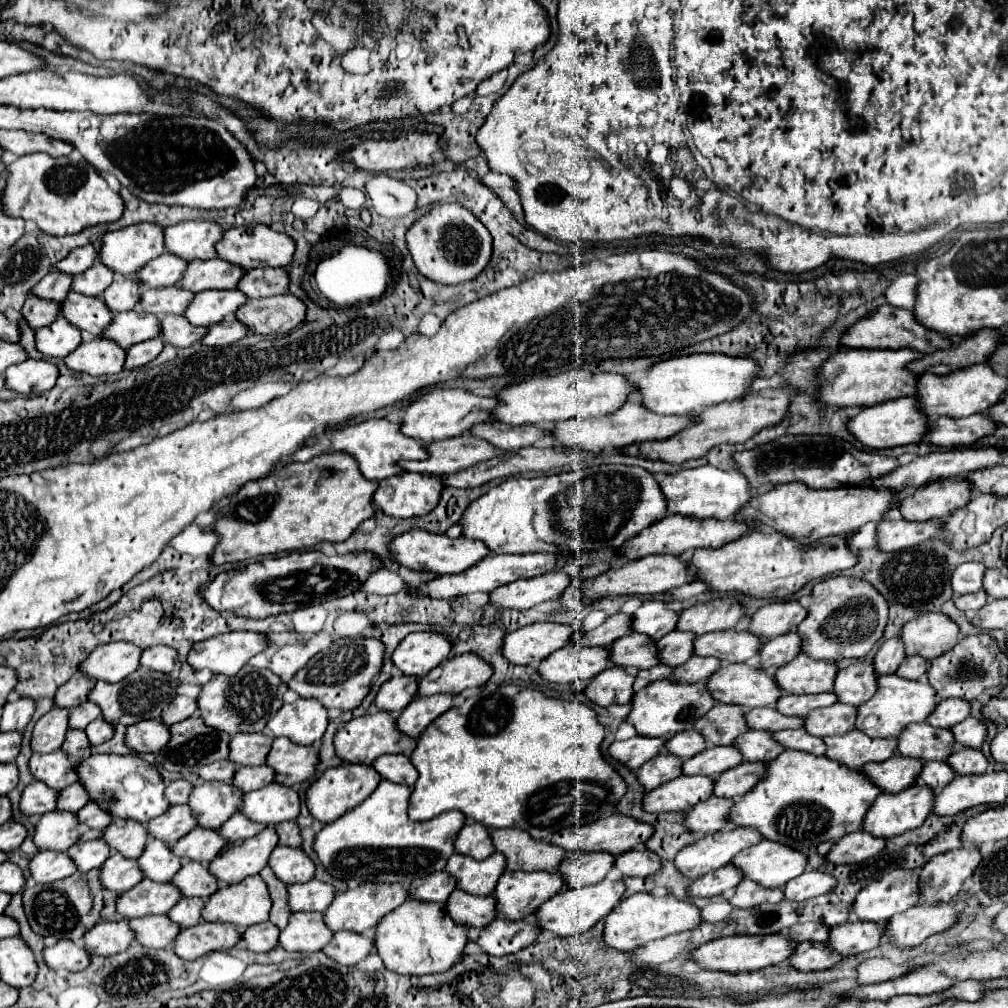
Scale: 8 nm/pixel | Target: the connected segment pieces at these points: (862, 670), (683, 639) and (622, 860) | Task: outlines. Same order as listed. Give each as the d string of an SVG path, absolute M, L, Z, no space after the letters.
M866 661L842 669L836 675L836 683L834 683L834 693L838 695L838 701L856 707L868 701L876 693L876 689L878 689L876 669L872 669L872 663Z
M670 631L662 639L658 639L656 645L660 651L662 663L678 667L684 661L688 661L694 655L692 653L692 641L694 639L696 637L692 637L692 633L680 633L680 631Z
M636 847L616 857L616 867L624 877L650 877L660 871L662 863L656 853L648 853L644 847Z

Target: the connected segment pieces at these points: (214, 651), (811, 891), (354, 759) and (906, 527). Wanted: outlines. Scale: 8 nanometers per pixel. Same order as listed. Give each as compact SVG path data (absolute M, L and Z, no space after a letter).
M230 631L194 645L188 655L188 663L194 671L210 669L218 675L234 675L266 647L268 637L264 633Z
M806 871L794 881L788 881L788 885L784 887L784 895L788 901L806 901L830 893L834 887L836 887L836 879L830 873Z
M376 711L364 717L356 717L350 723L346 723L334 737L336 753L344 759L344 763L362 763L372 765L376 757L382 757L386 753L404 753L412 751L416 747L414 737L404 737L400 729L396 729L396 713L390 711Z
M880 521L878 523L878 547L882 551L900 551L912 545L920 545L942 533L942 521Z

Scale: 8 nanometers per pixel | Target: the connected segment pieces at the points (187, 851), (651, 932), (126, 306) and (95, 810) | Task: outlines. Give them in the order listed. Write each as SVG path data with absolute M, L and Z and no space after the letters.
M194 827L186 837L182 837L176 845L172 845L172 851L184 859L190 861L200 861L208 863L216 853L220 853L226 847L228 841L216 833L216 829L204 829L204 827Z
M636 893L632 897L620 901L620 905L616 905L612 909L612 913L606 917L604 941L618 951L634 951L648 941L656 941L656 939L668 937L672 933L696 929L702 923L700 913L702 911L694 903L682 901L674 895L654 897L650 893Z
M114 277L114 283L104 291L104 301L112 311L130 311L138 305L142 285L136 277Z
M92 801L84 809L78 811L78 819L80 819L80 823L86 823L88 827L100 829L100 831L104 831L106 825L112 823L112 817L108 817L108 813L104 813L104 809L100 809L100 805L96 805Z

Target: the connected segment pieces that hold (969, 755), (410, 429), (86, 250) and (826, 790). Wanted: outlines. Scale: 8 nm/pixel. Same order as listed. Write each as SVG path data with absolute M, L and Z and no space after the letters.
M964 747L958 753L952 753L948 757L948 765L958 775L970 775L970 773L984 773L988 769L988 759L980 749L968 749Z
M432 389L404 407L404 417L400 423L404 425L404 433L408 433L408 437L418 437L418 441L432 443L438 439L462 435L476 423L488 421L494 405L496 399L490 401L490 397L476 397L464 389Z
M84 245L84 247L80 247L80 249L74 249L68 257L64 257L64 259L56 265L56 269L58 269L58 271L64 271L64 273L70 273L70 275L84 273L86 269L90 269L90 267L98 261L96 253L100 253L100 251L94 249L92 245Z
M786 749L776 759L768 763L768 775L762 783L758 783L750 793L744 795L742 801L736 801L732 809L732 823L742 827L756 827L766 839L784 843L794 849L802 849L808 853L812 847L816 847L822 841L828 839L840 839L848 833L854 833L864 823L864 813L868 813L872 801L882 793L880 787L876 787L862 771L858 769L844 769L836 765L836 761L828 757L816 757L812 753Z

